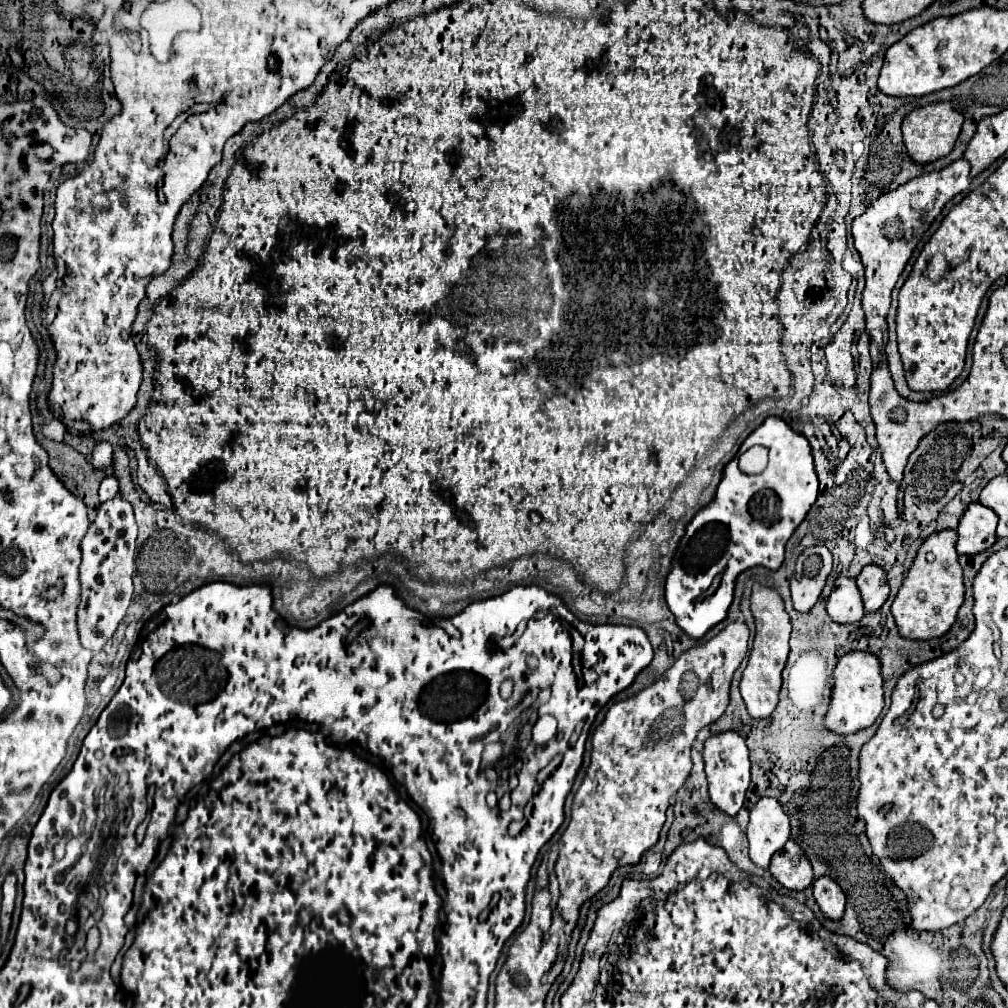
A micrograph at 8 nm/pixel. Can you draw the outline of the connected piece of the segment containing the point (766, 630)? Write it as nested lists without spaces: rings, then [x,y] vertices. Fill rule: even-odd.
[[[754,582],[754,586],[752,586],[750,610],[752,610],[754,622],[756,622],[756,636],[754,636],[754,646],[752,646],[752,652],[748,658],[748,666],[742,674],[740,692],[746,702],[748,714],[752,718],[768,718],[778,704],[778,692],[780,692],[780,684],[782,684],[780,672],[788,658],[788,650],[790,650],[788,638],[792,632],[792,624],[790,624],[790,616],[784,610],[784,602],[782,602],[780,594],[758,582]]]

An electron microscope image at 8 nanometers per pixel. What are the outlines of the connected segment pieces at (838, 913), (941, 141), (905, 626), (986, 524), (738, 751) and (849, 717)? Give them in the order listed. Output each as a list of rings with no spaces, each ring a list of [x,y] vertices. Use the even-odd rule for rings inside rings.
[[[830,876],[816,878],[812,886],[814,886],[814,898],[820,910],[824,912],[824,916],[830,920],[840,920],[846,904],[846,896],[840,890],[840,886]]]
[[[934,102],[934,104],[926,104],[922,108],[912,110],[902,124],[902,132],[904,132],[904,144],[908,148],[908,154],[914,162],[918,164],[930,164],[942,156],[946,156],[948,152],[952,152],[960,128],[962,128],[964,116],[960,112],[960,108],[956,108],[952,102]]]
[[[946,564],[944,578],[904,578],[892,606],[892,616],[902,638],[932,640],[944,636],[952,628],[962,602],[964,602],[962,568],[960,564]]]
[[[970,504],[958,526],[958,554],[972,556],[988,550],[996,542],[996,524],[998,516],[990,508],[984,508],[982,504]]]
[[[736,732],[710,736],[704,742],[702,756],[704,756],[704,764],[706,764],[710,800],[724,814],[728,814],[728,816],[738,814],[738,810],[744,806],[744,794],[750,786],[750,758],[748,758],[748,748],[746,748],[744,738],[738,736]]]
[[[848,652],[838,660],[834,670],[834,688],[832,700],[826,714],[826,726],[838,734],[852,734],[874,724],[884,708],[884,690],[882,690],[882,664],[878,656],[870,652]]]

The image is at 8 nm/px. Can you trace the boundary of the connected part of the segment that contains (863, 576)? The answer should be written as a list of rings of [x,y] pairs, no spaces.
[[[868,564],[856,576],[856,582],[858,582],[860,594],[862,594],[866,612],[876,612],[890,594],[884,568],[880,568],[878,564]]]

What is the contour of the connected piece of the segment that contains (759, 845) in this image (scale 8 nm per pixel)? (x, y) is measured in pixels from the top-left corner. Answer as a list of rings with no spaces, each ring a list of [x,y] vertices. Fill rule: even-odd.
[[[760,798],[750,810],[748,842],[750,860],[768,868],[770,858],[784,848],[790,838],[790,820],[776,798]]]

